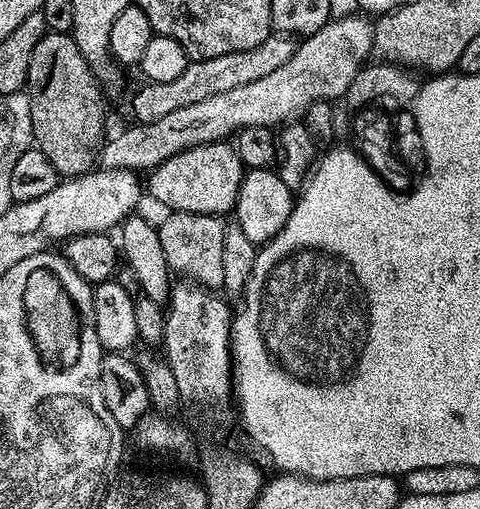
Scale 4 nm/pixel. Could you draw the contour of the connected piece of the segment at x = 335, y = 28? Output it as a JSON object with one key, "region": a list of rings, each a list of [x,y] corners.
{"region":[[[335,17],[326,22],[324,28],[320,28],[320,32],[305,35],[297,43],[291,59],[281,68],[276,68],[276,72],[263,76],[261,80],[252,80],[252,84],[240,84],[240,88],[231,88],[228,92],[220,92],[220,96],[210,96],[208,100],[200,100],[200,104],[188,104],[188,108],[176,108],[176,112],[168,112],[168,116],[160,116],[160,120],[155,122],[130,124],[127,130],[120,131],[115,138],[107,137],[103,141],[100,151],[101,165],[107,170],[149,172],[164,160],[168,160],[188,148],[202,146],[205,142],[220,142],[229,139],[235,132],[249,126],[278,128],[287,122],[301,119],[305,115],[306,109],[312,104],[345,99],[352,80],[356,80],[359,70],[367,61],[366,56],[371,55],[373,46],[374,27],[369,17]]]}

